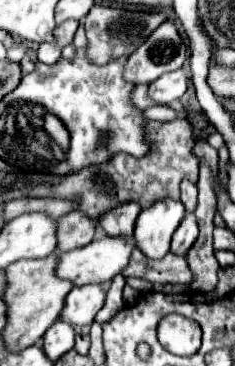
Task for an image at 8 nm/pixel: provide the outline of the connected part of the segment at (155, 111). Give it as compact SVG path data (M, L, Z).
M151 106L145 110L145 116L151 120L159 120L159 122L177 120L177 112L173 108L167 108L167 106Z

